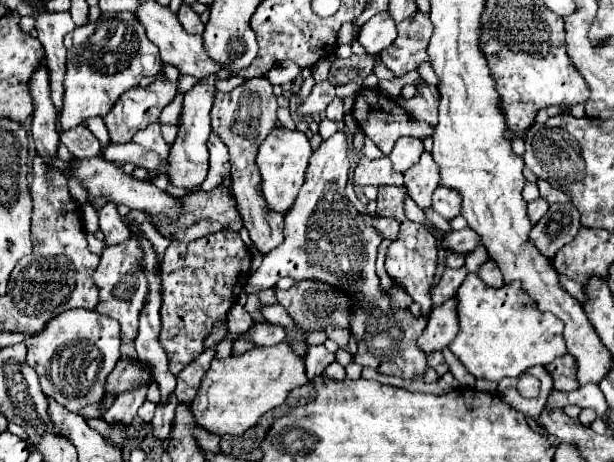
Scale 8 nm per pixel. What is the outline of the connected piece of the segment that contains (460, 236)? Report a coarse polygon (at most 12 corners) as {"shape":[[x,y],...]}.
{"shape":[[470,227],[450,231],[440,241],[444,251],[468,255],[480,245]]}

